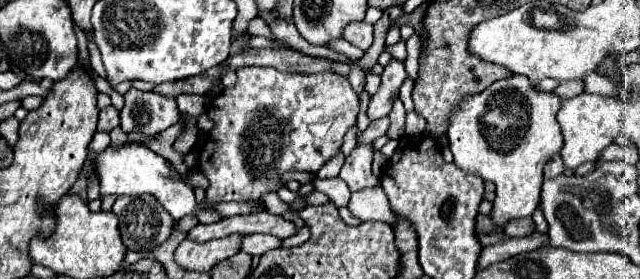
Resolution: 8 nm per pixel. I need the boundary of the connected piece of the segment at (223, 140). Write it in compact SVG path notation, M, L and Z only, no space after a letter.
M244 67L236 71L236 75L238 83L214 97L208 109L208 117L214 121L214 129L198 157L200 171L210 181L206 191L206 205L260 199L268 191L282 187L278 175L284 171L318 173L328 159L338 155L344 143L344 135L350 127L356 125L360 111L358 95L350 87L348 79L330 71L302 75L284 73L272 67Z

